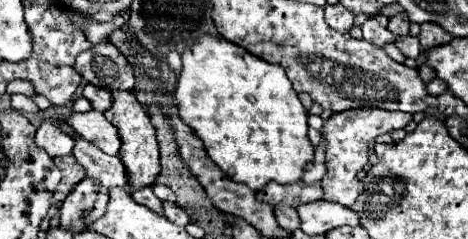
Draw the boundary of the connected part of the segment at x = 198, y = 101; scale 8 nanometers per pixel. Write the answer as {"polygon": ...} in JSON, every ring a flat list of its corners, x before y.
{"polygon":[[204,35,198,43,184,49,182,71,178,75,174,95,178,101,180,119,194,131,198,139,202,139,208,157,228,177,246,183,252,191,260,191,268,181,300,181,304,165,314,157,314,147,306,137,308,113,292,89,284,69,280,65,266,63,264,59,226,39]]}

